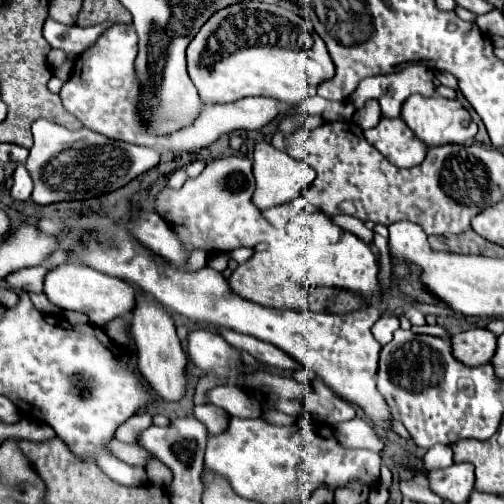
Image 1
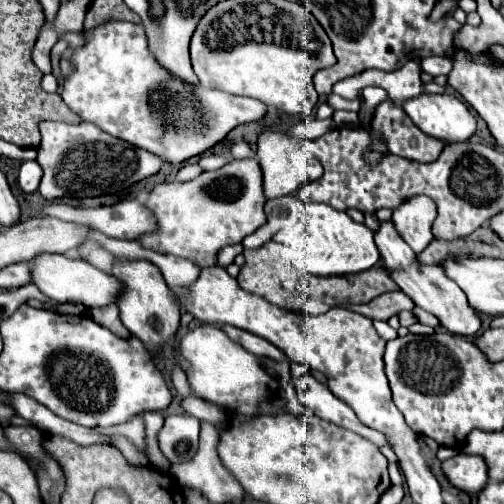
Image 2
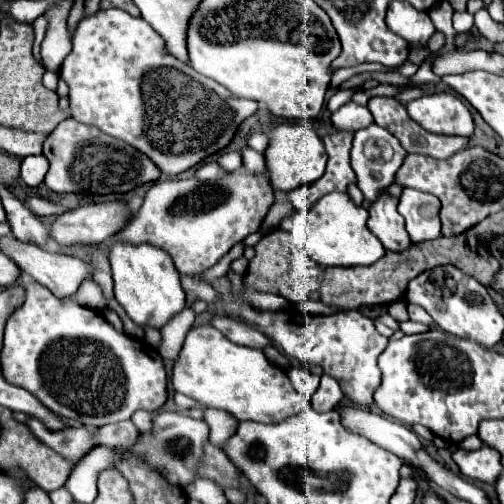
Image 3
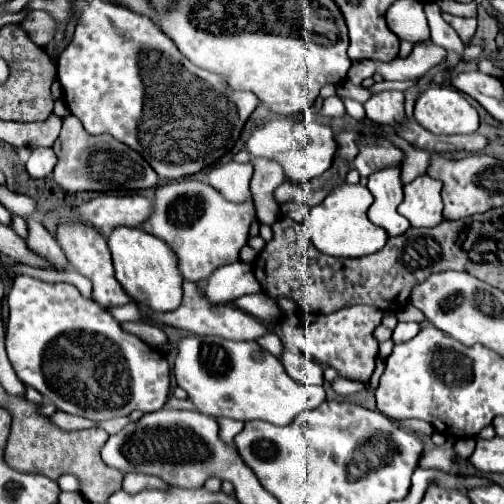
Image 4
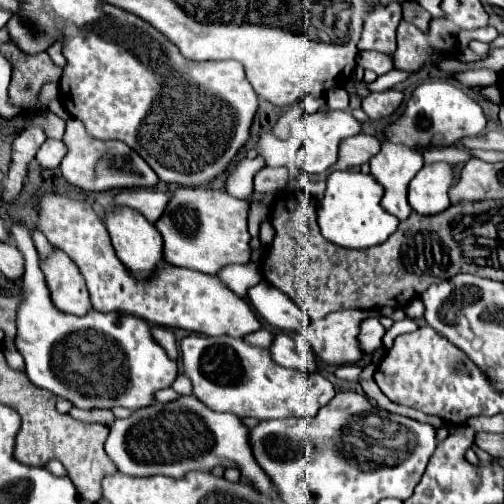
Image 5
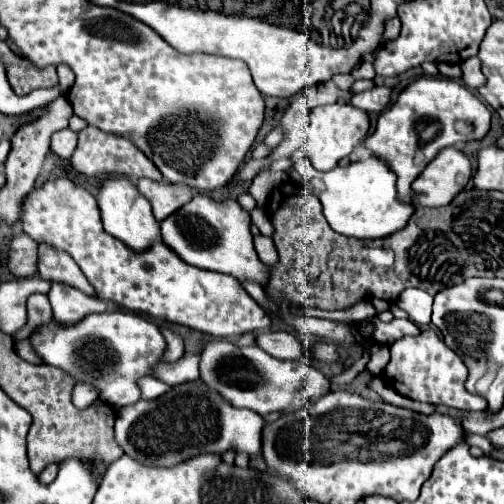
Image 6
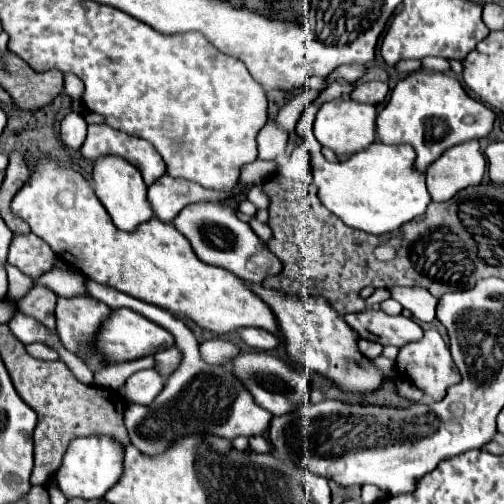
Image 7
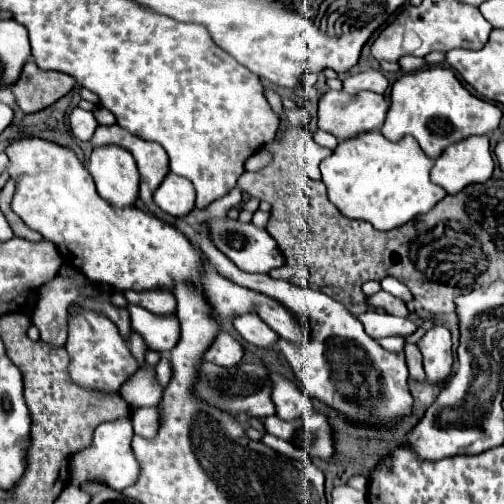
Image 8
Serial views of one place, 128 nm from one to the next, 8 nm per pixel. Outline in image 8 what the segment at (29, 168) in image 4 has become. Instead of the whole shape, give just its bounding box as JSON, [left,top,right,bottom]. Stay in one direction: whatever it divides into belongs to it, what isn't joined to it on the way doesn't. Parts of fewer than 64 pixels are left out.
[70,108,98,140]

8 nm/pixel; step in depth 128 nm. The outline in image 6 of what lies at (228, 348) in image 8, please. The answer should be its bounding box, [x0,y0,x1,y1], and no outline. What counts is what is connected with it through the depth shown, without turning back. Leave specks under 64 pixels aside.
[72,354,198,408]

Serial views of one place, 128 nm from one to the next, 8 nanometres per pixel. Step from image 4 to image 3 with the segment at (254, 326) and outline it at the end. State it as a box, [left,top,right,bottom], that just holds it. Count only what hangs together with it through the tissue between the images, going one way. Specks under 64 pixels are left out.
[210,316,272,350]

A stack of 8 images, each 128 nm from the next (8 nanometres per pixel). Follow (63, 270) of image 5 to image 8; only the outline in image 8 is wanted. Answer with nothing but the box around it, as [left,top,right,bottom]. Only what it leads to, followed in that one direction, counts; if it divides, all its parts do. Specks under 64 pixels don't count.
[66,308,138,392]

